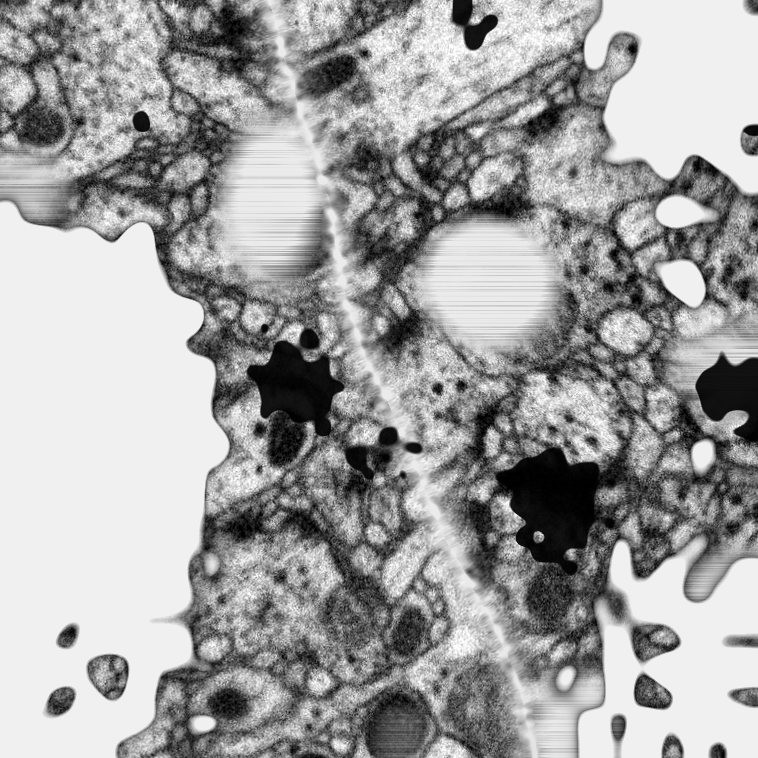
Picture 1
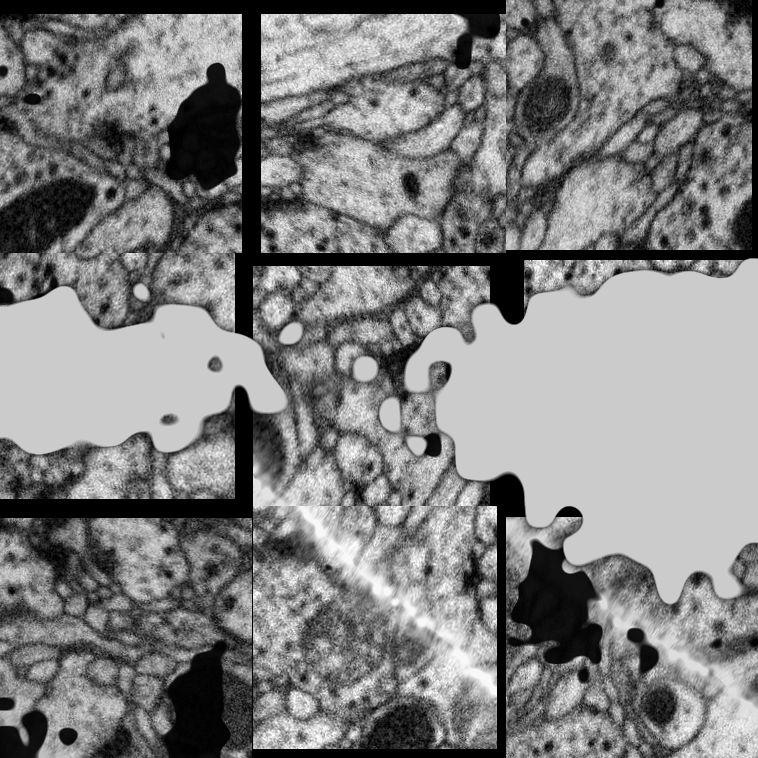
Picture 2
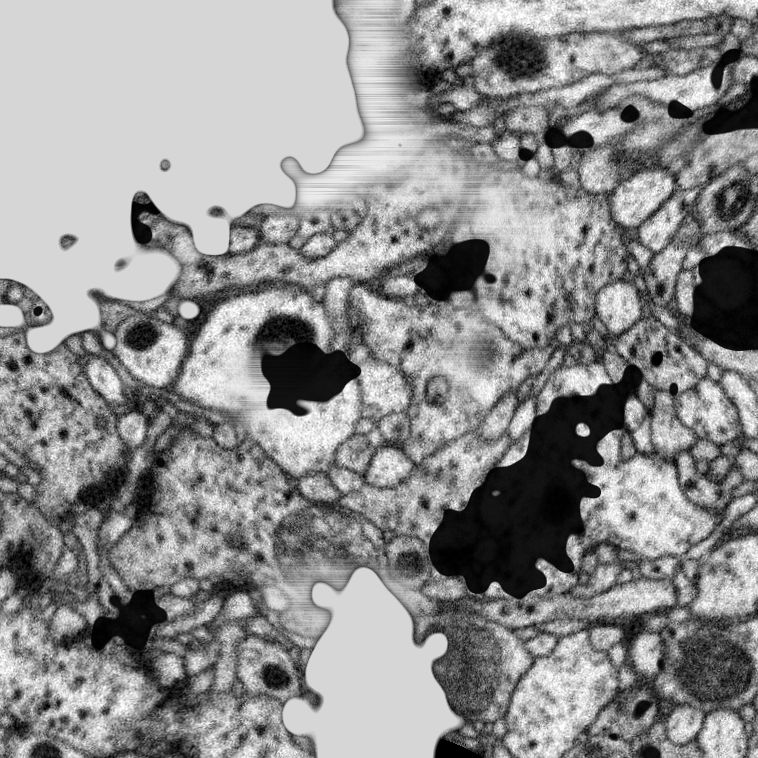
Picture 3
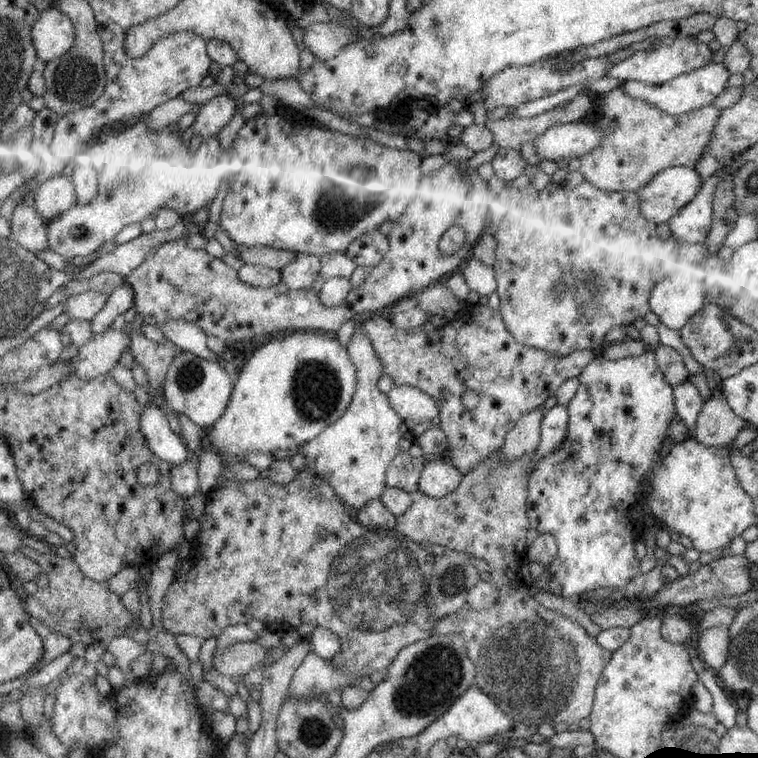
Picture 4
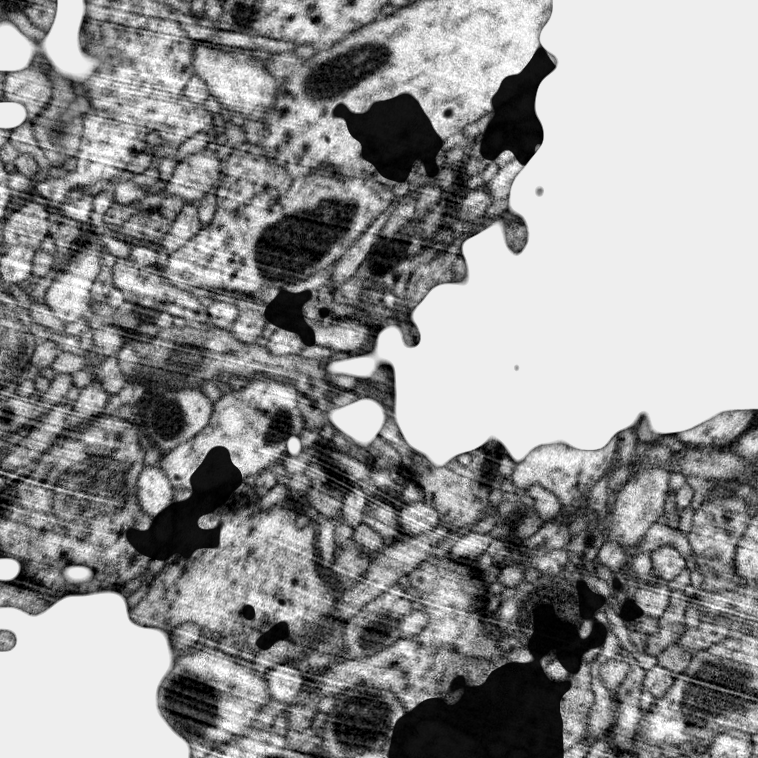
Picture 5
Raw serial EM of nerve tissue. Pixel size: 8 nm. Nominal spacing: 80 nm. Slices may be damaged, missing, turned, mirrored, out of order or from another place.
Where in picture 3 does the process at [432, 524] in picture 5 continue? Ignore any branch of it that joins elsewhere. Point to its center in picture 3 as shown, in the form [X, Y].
[391, 467]

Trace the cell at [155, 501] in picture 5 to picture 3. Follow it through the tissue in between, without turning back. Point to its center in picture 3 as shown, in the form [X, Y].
[103, 375]

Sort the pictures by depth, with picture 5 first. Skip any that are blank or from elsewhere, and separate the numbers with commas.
5, 1, 2, 4, 3

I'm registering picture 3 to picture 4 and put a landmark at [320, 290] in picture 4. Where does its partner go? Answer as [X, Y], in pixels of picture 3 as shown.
[295, 251]

